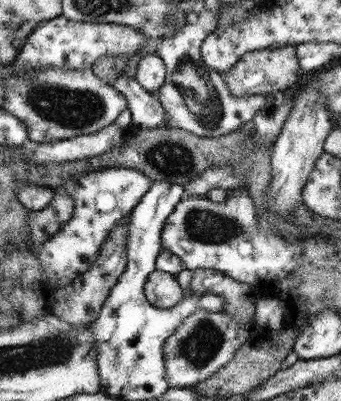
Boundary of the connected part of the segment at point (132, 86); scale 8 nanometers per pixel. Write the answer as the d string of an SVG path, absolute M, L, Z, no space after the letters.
M121 72L112 84L113 88L124 95L129 100L129 108L135 128L155 129L167 127L166 112L164 105L157 95L148 93L136 81L135 76L127 77L125 72Z

